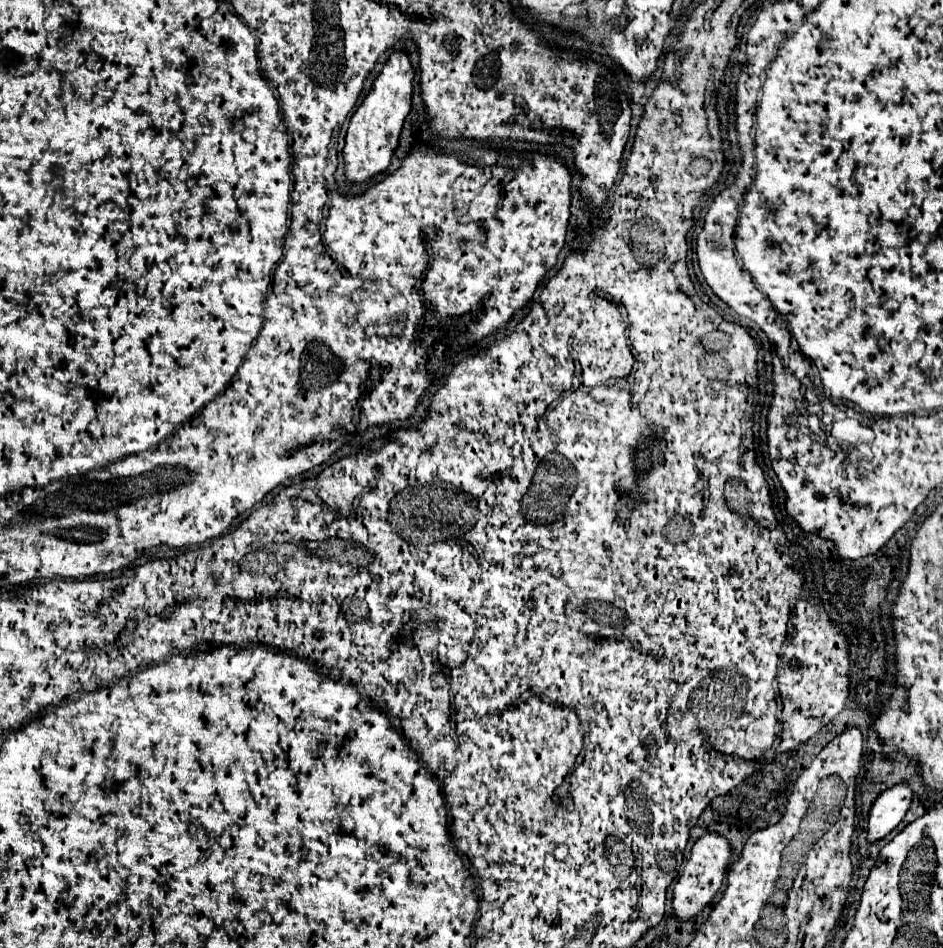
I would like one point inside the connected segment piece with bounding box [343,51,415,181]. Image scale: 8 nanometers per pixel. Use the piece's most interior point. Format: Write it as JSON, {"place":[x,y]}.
{"place":[373,133]}

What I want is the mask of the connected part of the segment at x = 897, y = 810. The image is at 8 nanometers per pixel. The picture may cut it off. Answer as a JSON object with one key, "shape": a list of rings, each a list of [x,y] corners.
{"shape":[[[895,785],[883,791],[873,803],[867,819],[867,841],[875,843],[891,833],[905,817],[911,805],[911,789],[907,785]]]}

